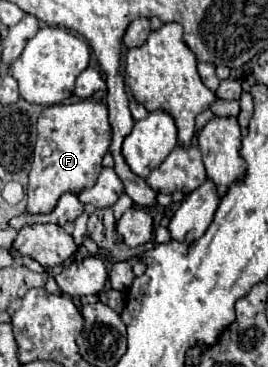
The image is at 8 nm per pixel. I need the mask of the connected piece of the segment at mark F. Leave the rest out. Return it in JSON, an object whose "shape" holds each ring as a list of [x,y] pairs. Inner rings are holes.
{"shape":[[[83,99],[69,105],[45,107],[37,121],[37,143],[33,149],[33,165],[27,187],[27,213],[51,213],[63,193],[79,195],[85,187],[93,187],[101,173],[101,159],[111,145],[111,125],[107,121],[107,105]]]}

